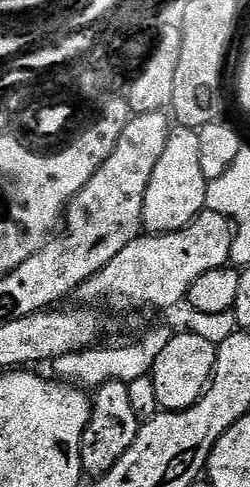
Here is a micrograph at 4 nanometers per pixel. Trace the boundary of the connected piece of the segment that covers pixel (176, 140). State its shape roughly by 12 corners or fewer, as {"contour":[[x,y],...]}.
{"contour":[[170,129],[143,196],[149,234],[187,228],[206,209],[199,136]]}

